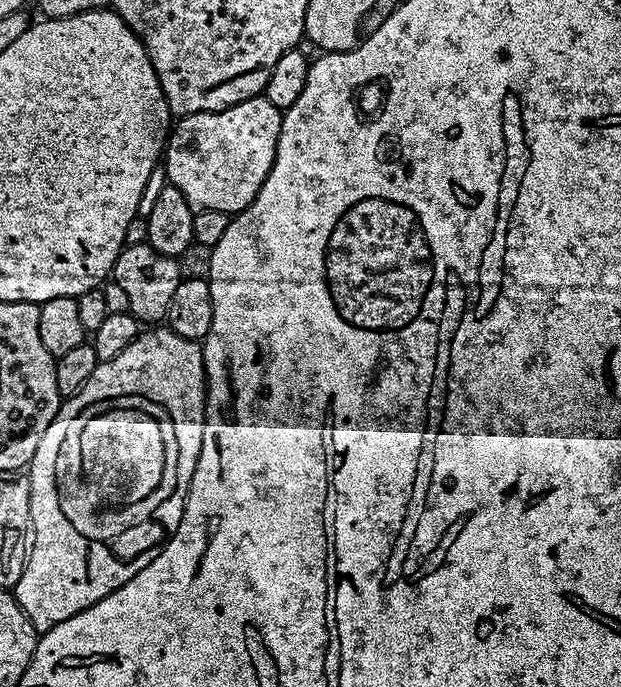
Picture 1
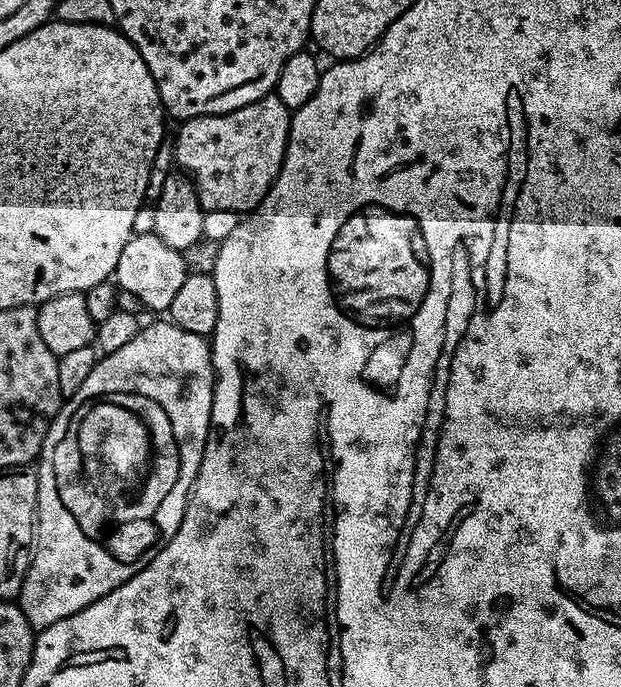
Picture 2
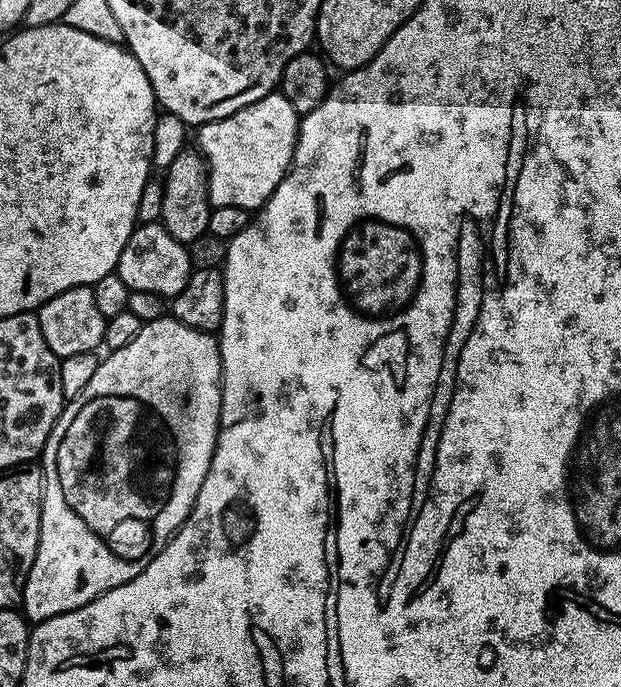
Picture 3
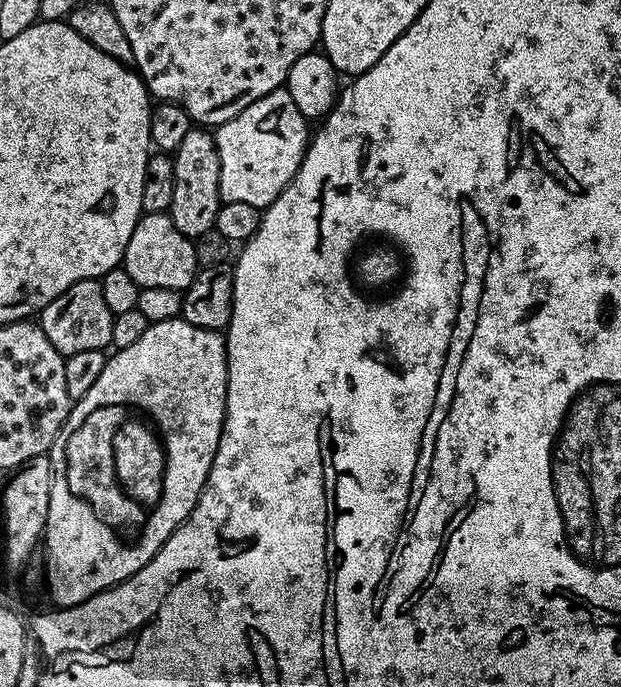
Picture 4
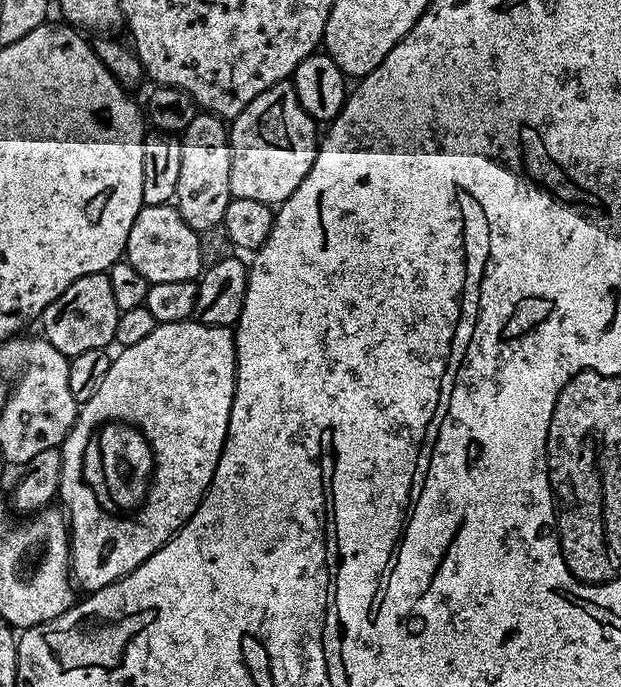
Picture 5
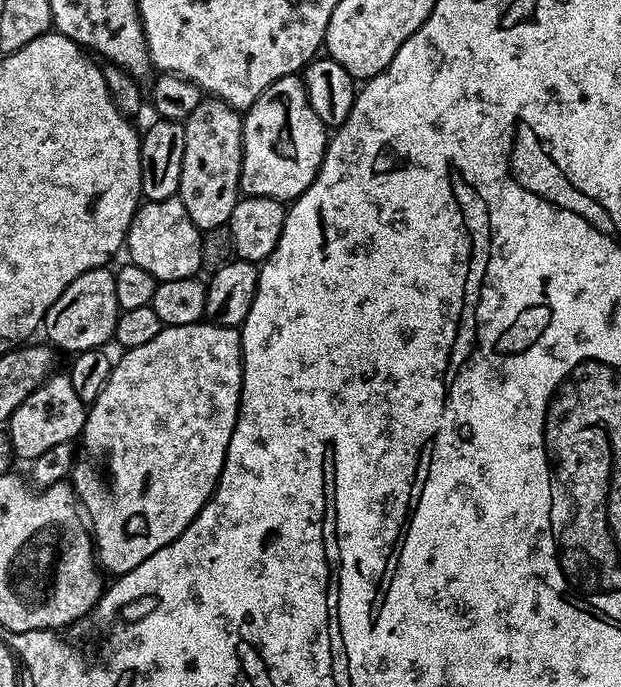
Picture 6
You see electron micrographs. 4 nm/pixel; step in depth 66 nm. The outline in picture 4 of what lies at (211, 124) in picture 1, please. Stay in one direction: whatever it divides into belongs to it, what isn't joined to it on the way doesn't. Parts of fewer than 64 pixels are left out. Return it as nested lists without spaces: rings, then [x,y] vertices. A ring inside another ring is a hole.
[[[287,87],[276,88],[270,94],[255,100],[246,110],[239,112],[234,118],[219,125],[215,129],[216,149],[220,163],[220,199],[223,203],[246,202],[246,206],[254,206],[261,210],[269,208],[282,194],[287,184],[292,183],[296,171],[304,161],[304,153],[308,151],[310,139],[309,121],[294,106],[294,98],[290,98]]]

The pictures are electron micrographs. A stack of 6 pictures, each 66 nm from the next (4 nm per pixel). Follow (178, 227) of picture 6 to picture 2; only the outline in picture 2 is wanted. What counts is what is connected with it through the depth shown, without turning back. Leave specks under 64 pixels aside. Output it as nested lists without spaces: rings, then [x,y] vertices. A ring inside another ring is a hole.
[[[150,232],[132,235],[126,242],[126,246],[122,246],[114,280],[119,290],[134,294],[134,298],[138,298],[148,312],[150,310],[160,312],[156,314],[164,314],[167,313],[170,302],[174,302],[174,294],[178,294],[182,282],[186,282],[189,274],[184,254],[174,250],[174,246],[166,246],[162,238]]]

